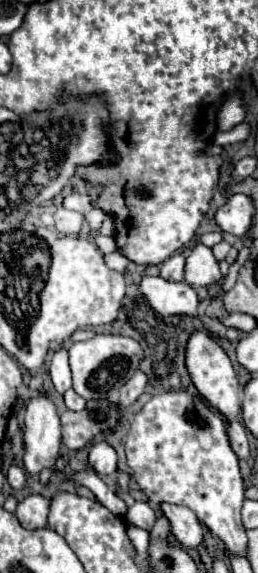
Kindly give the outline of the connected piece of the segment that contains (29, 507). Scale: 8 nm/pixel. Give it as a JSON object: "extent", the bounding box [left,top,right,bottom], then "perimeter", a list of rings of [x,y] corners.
{"extent":[16,495,50,529],"perimeter":[[[28,495],[24,501],[18,503],[16,517],[24,529],[40,529],[46,527],[50,499],[42,495]]]}

